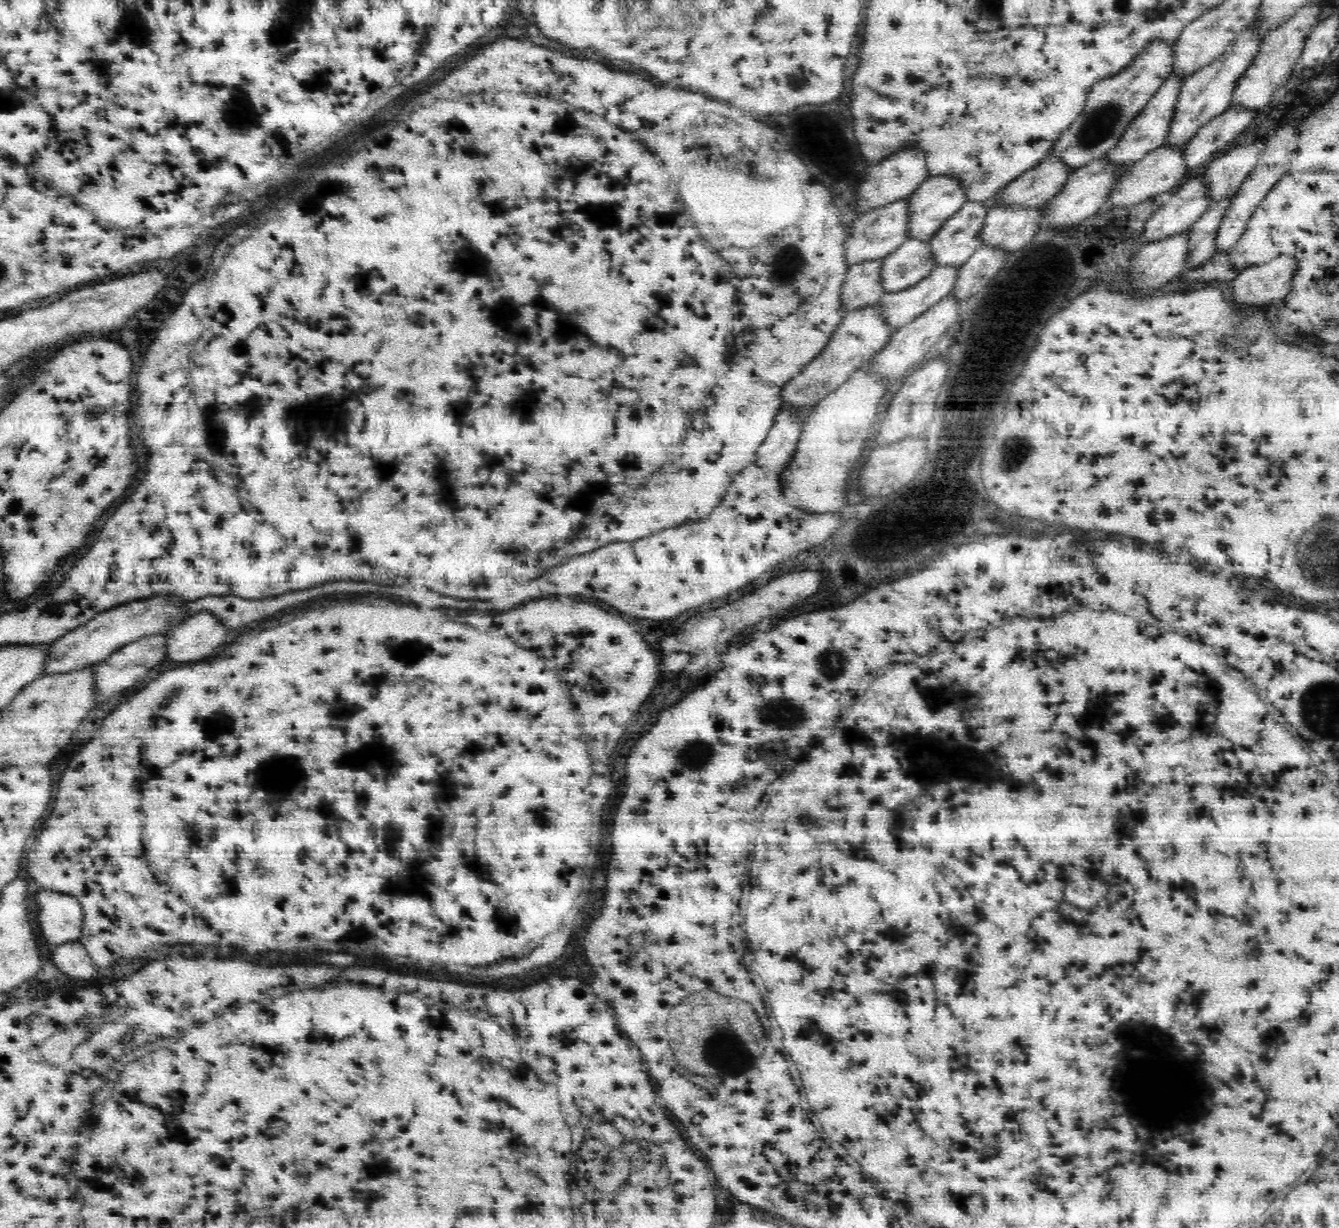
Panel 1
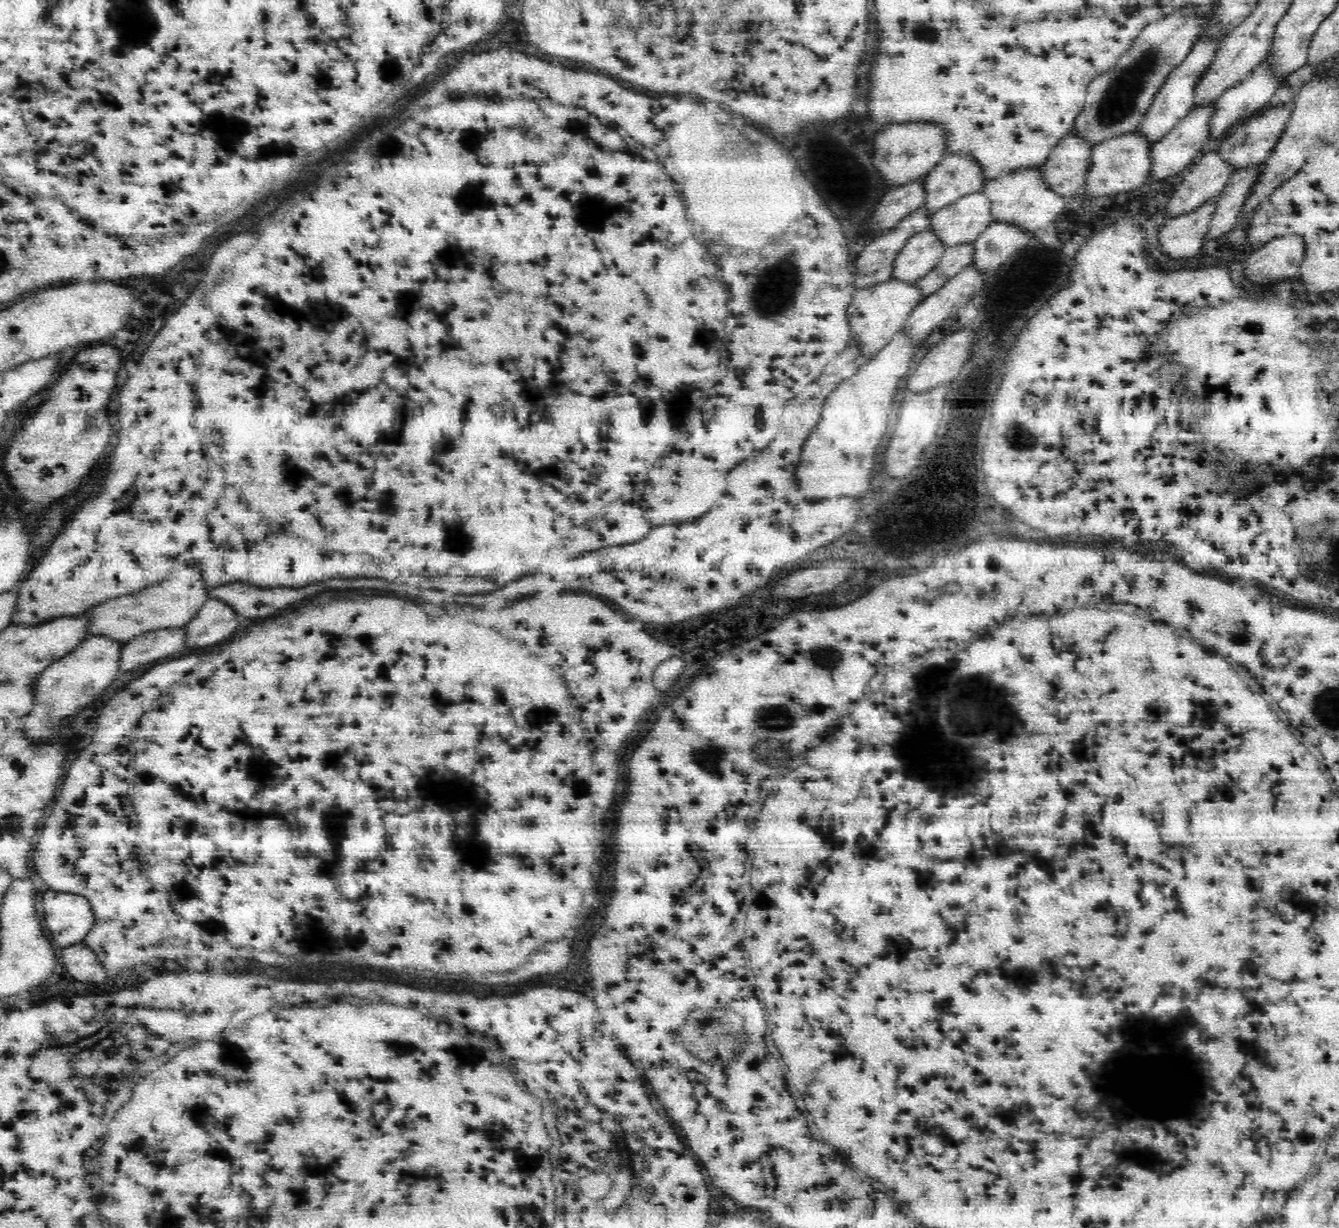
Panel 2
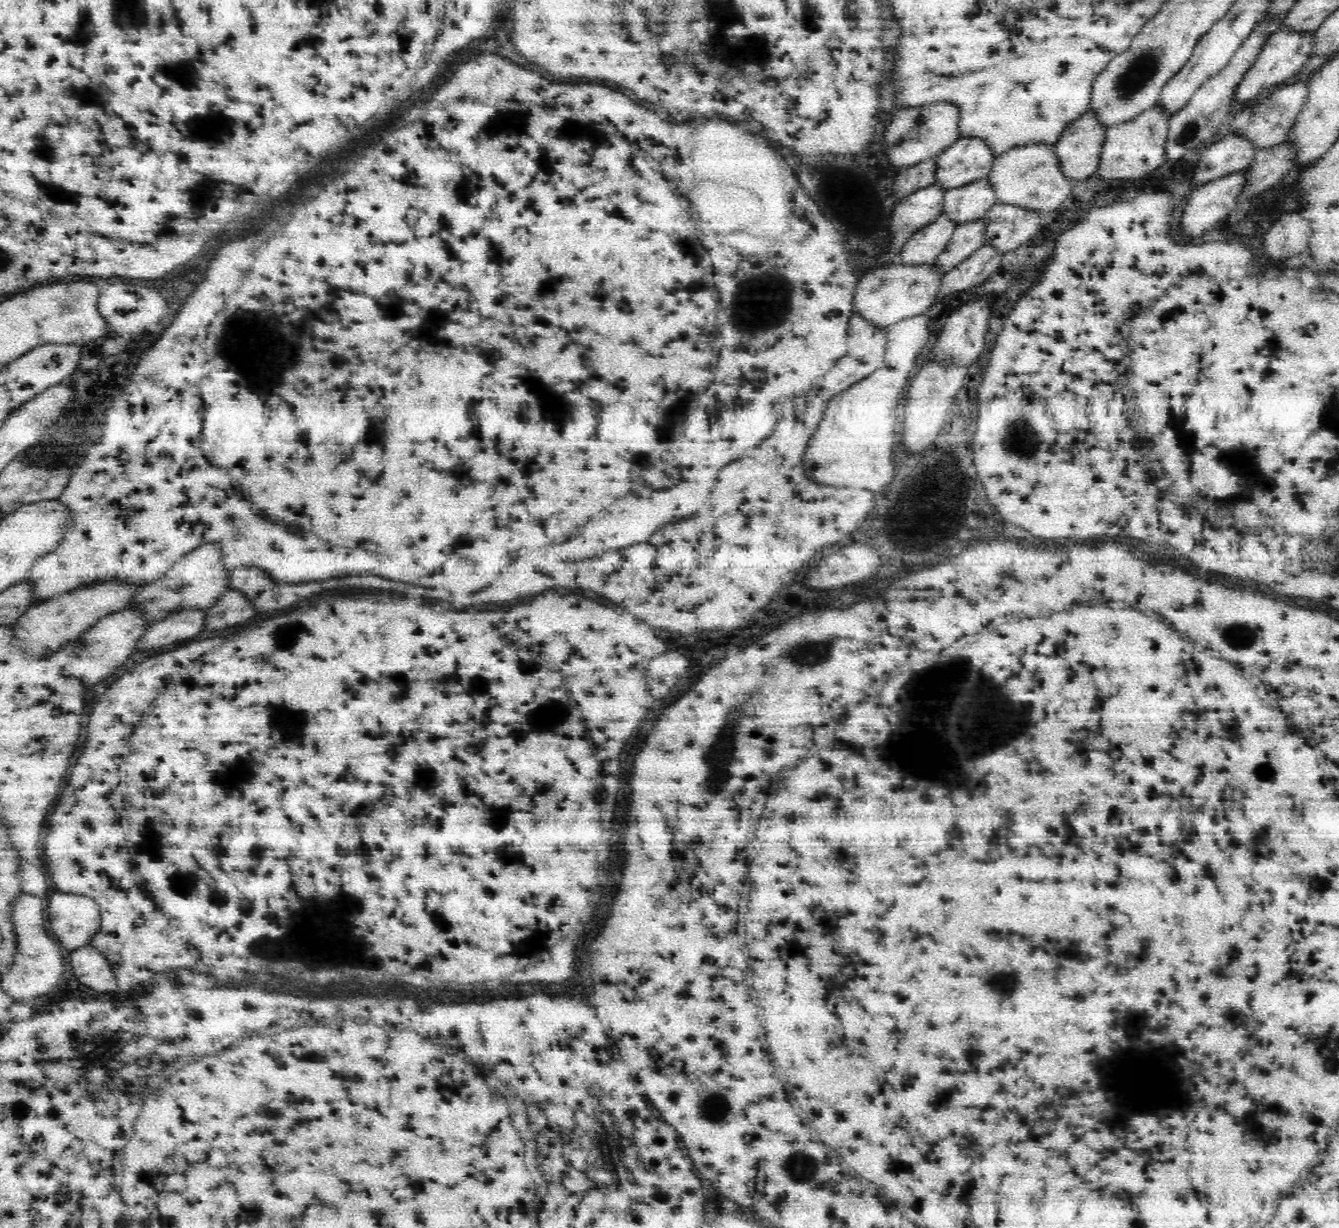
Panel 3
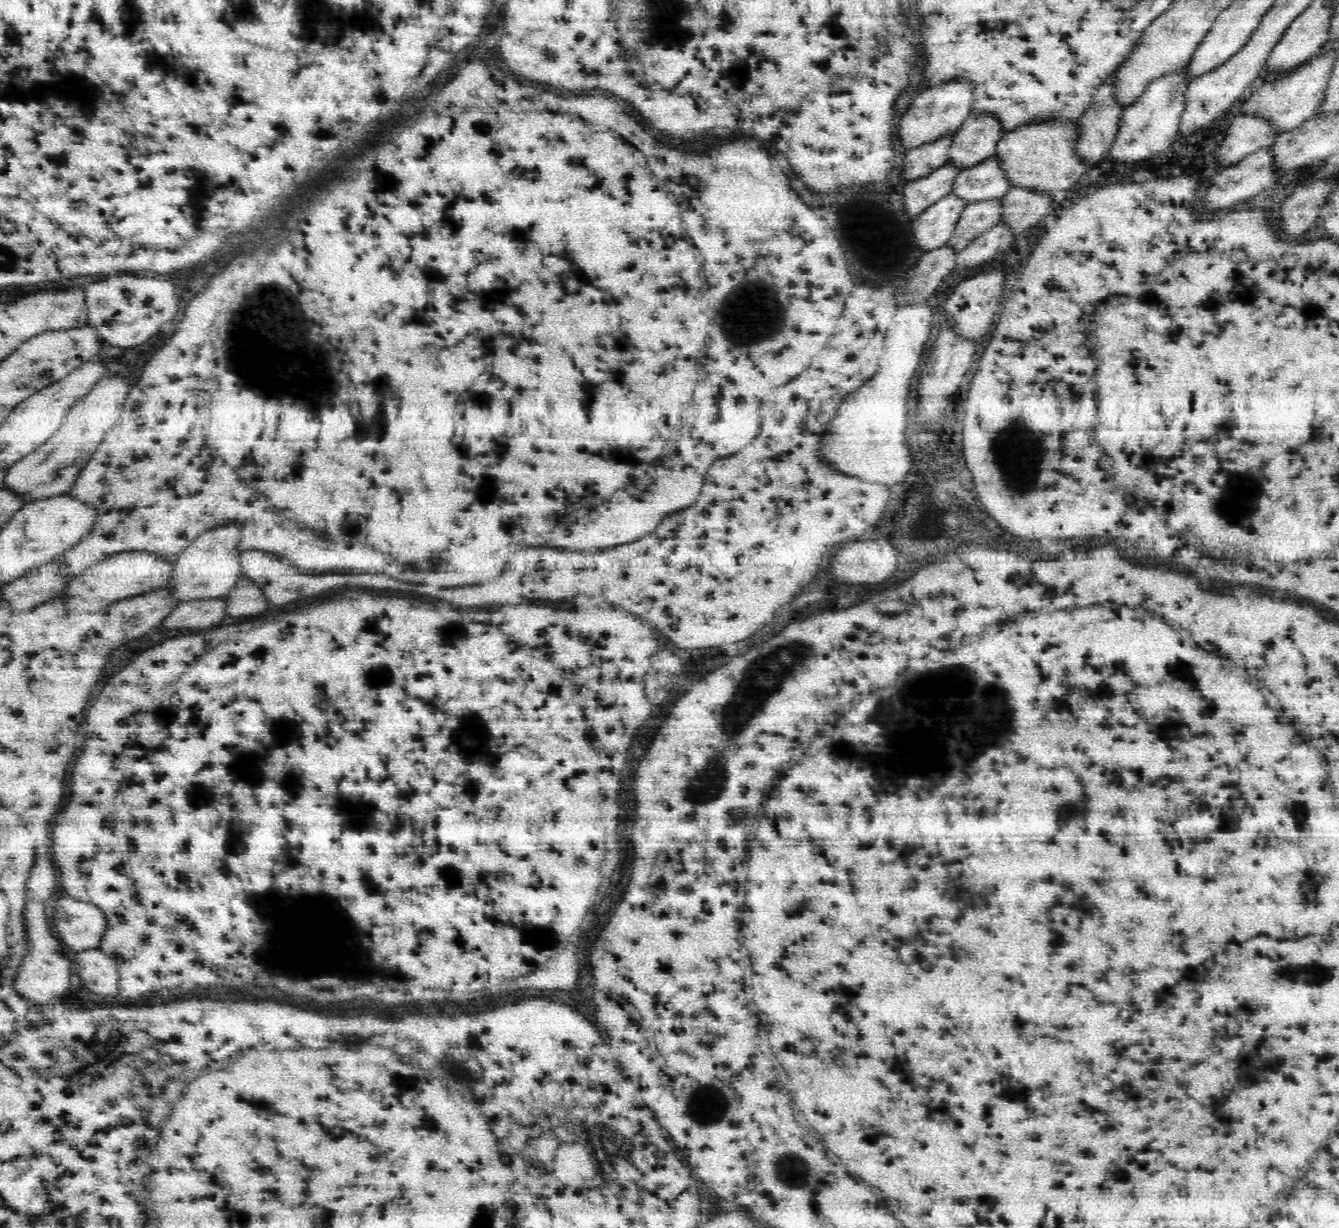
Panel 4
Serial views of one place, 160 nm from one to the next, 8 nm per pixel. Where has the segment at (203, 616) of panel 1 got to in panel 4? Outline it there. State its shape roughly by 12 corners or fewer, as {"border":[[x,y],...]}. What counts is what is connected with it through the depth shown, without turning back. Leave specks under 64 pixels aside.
{"border":[[252,580],[239,581],[226,597],[226,614],[252,616],[268,599]]}

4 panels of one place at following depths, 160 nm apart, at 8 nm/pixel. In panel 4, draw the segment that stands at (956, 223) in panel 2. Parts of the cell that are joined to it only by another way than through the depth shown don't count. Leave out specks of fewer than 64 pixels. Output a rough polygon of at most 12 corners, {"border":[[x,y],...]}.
{"border":[[996,155],[954,180],[952,193],[968,204],[1002,199],[1010,181]]}

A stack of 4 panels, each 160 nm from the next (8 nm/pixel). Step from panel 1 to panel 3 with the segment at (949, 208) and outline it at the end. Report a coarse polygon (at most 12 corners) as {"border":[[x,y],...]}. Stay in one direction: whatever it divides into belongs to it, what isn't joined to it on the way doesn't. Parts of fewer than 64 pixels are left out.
{"border":[[958,137],[936,158],[946,192],[989,177],[984,139]]}

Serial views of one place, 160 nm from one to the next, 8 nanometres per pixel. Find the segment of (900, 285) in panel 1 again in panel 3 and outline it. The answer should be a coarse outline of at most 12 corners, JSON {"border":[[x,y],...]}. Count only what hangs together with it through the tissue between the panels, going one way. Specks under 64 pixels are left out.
{"border":[[940,213],[904,243],[899,263],[931,265],[948,246],[954,221]]}

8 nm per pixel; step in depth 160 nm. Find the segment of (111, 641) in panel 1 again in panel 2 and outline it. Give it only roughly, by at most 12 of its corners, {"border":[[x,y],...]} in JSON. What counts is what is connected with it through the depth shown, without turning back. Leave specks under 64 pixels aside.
{"border":[[202,571],[90,610],[90,636],[128,642],[184,627],[209,599]]}

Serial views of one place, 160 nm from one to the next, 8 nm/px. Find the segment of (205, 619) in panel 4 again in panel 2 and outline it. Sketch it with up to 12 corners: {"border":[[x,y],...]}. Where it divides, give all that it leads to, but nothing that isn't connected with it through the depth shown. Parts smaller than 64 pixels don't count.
{"border":[[186,627],[154,629],[123,645],[130,672],[185,649]]}

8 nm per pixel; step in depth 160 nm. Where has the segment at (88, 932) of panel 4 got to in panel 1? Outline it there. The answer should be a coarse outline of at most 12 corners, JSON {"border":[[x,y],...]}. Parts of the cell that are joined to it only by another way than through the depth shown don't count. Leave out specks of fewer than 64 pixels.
{"border":[[70,894],[36,896],[41,934],[50,944],[76,942],[82,906]]}

